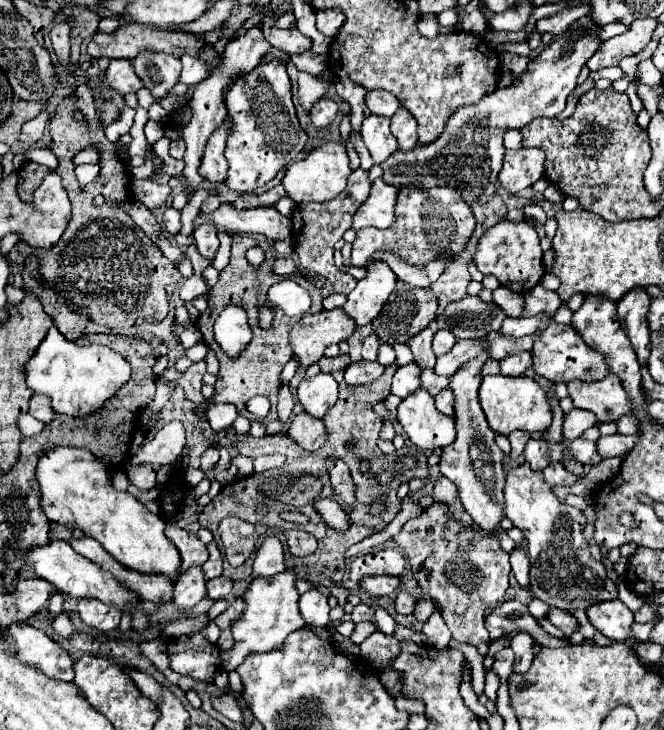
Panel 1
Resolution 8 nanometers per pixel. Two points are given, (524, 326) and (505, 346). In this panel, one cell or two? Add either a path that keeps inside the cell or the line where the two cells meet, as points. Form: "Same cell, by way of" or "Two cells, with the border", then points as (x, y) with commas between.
Two cells, with the border (500, 332), (503, 335), (508, 335), (514, 338), (523, 338), (529, 335), (534, 335), (539, 330)

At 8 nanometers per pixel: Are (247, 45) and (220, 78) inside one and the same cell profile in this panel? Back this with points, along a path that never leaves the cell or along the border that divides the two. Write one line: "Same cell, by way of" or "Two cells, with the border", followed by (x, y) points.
Same cell, by way of (237, 62)

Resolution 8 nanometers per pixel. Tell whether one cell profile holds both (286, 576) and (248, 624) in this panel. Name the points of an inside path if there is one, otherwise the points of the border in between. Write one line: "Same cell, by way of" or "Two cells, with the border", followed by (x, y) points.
Same cell, by way of (273, 604)

